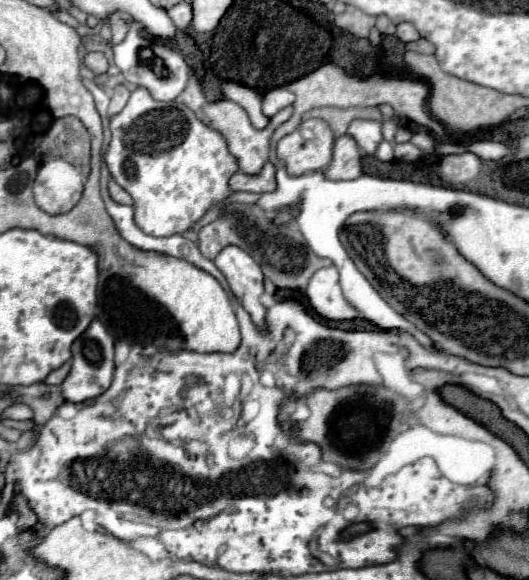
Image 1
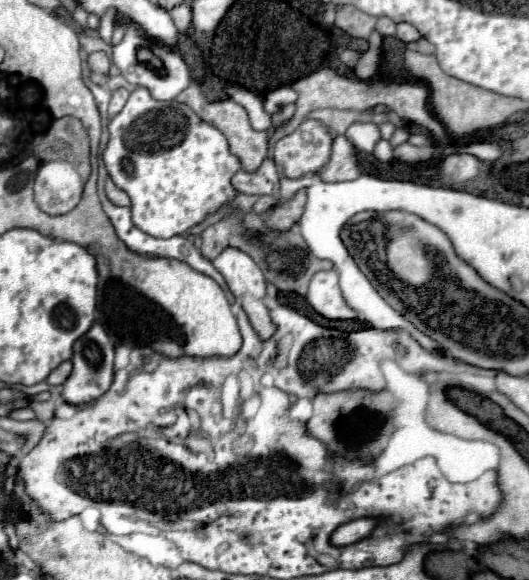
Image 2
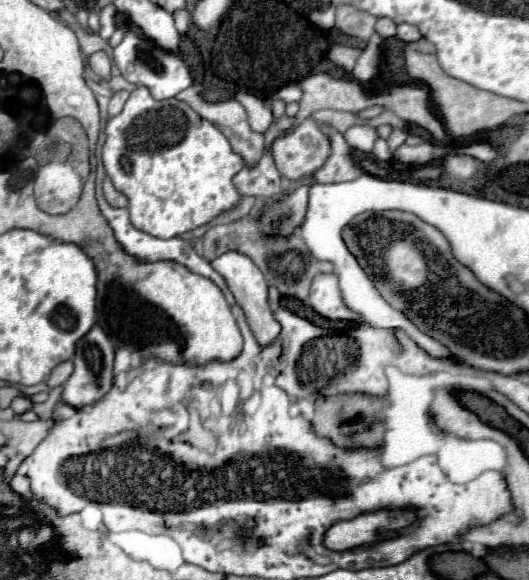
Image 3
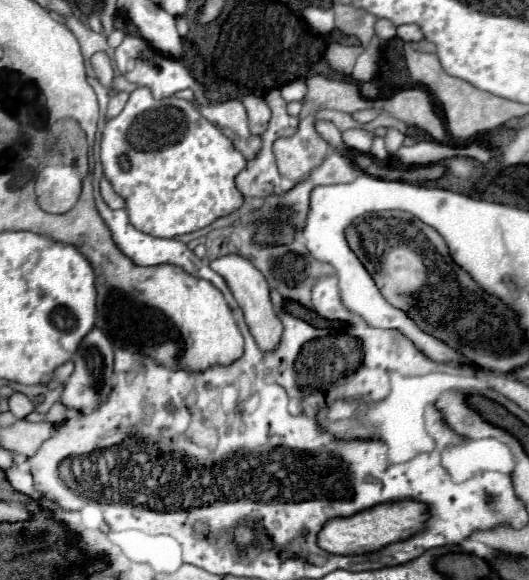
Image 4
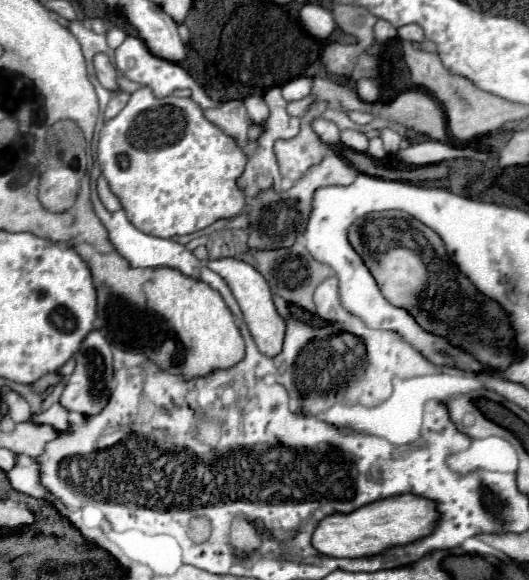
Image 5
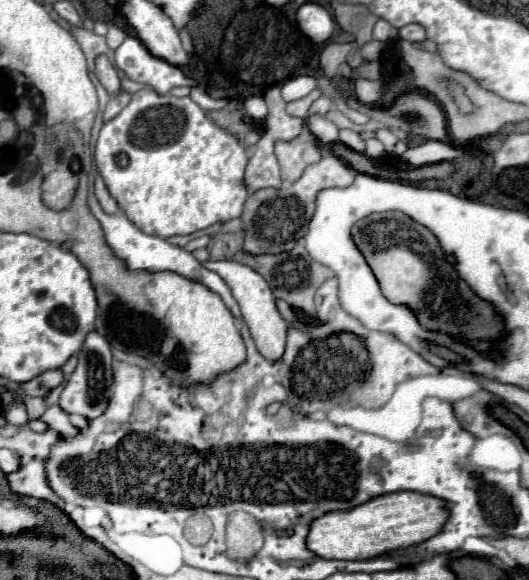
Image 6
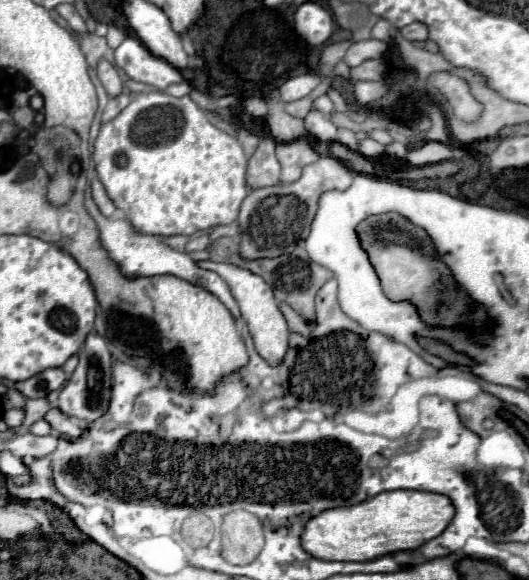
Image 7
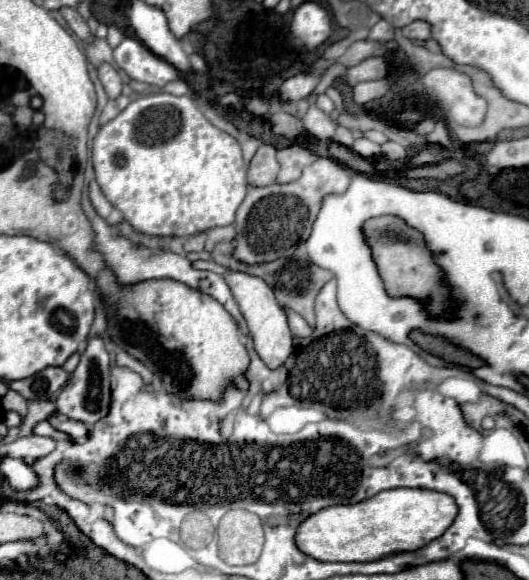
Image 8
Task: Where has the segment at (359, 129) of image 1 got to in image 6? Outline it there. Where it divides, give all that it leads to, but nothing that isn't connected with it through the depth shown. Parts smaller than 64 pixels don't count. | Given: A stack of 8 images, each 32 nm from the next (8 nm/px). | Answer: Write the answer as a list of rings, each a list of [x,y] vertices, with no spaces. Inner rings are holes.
[[[340,130],[340,142],[346,144],[348,148],[356,150],[356,152],[362,152],[364,150],[364,140],[354,130]]]

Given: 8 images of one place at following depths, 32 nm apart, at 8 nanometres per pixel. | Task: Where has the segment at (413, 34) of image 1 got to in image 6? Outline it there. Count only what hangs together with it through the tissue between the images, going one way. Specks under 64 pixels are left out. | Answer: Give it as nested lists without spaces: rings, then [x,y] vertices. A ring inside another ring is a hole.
[[[408,24],[408,26],[400,28],[398,34],[400,34],[400,38],[404,38],[408,42],[422,42],[422,40],[426,40],[426,30],[420,24]]]

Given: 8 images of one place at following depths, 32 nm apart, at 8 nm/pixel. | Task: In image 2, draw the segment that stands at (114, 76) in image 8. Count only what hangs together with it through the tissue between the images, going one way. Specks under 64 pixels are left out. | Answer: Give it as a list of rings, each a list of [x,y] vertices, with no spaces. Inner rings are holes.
[[[92,52],[86,62],[88,62],[88,66],[90,66],[92,72],[108,76],[108,72],[110,72],[110,60],[108,60],[108,56],[104,52]]]

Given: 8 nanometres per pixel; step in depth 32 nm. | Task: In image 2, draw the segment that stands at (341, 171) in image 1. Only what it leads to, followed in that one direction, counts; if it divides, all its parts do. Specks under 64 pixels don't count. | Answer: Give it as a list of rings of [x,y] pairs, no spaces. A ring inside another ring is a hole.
[[[336,136],[332,142],[332,156],[328,164],[318,172],[318,176],[324,182],[342,182],[354,180],[360,174],[362,172],[356,160],[356,148],[344,136]]]

